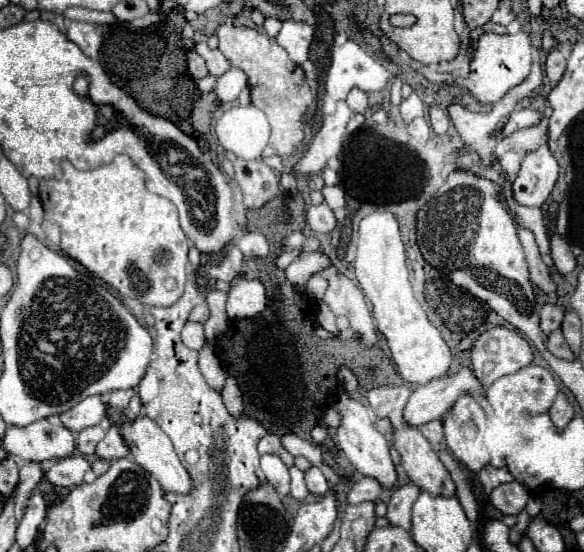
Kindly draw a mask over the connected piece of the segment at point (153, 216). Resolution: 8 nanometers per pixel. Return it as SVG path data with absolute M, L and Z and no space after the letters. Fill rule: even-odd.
M117 155L113 163L89 171L79 171L69 161L63 161L61 167L63 177L59 181L49 179L39 183L39 199L43 201L49 219L53 219L61 229L61 253L87 267L91 273L97 273L107 285L111 285L121 295L137 297L143 305L169 307L179 301L187 281L189 241L179 225L179 213L175 205L165 197L147 191L143 171L137 169L127 155ZM129 267L133 267L149 281L147 291L137 293L133 289Z

